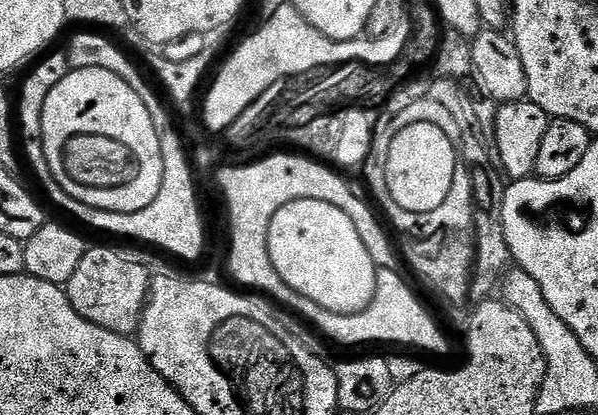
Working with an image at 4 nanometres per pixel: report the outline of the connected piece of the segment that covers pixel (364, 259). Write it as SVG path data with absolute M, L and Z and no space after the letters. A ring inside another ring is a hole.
M295 200L279 208L279 212L275 212L275 220L271 220L269 251L275 272L279 272L291 289L333 314L363 312L363 308L367 308L375 296L379 269L378 263L373 263L375 255L367 244L363 244L355 224L351 224L351 216L335 208L335 204L323 204L323 200Z

